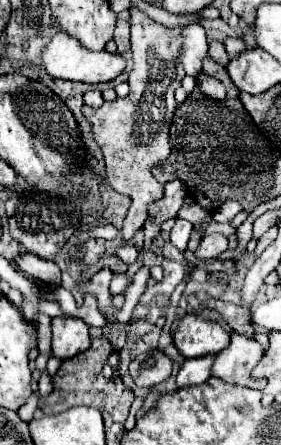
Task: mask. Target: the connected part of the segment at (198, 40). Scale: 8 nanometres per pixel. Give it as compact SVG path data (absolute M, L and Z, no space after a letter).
M190 24L184 26L184 30L180 30L180 38L182 38L182 48L178 52L178 62L182 64L188 76L196 76L202 70L202 60L204 54L208 52L206 32L200 24Z

